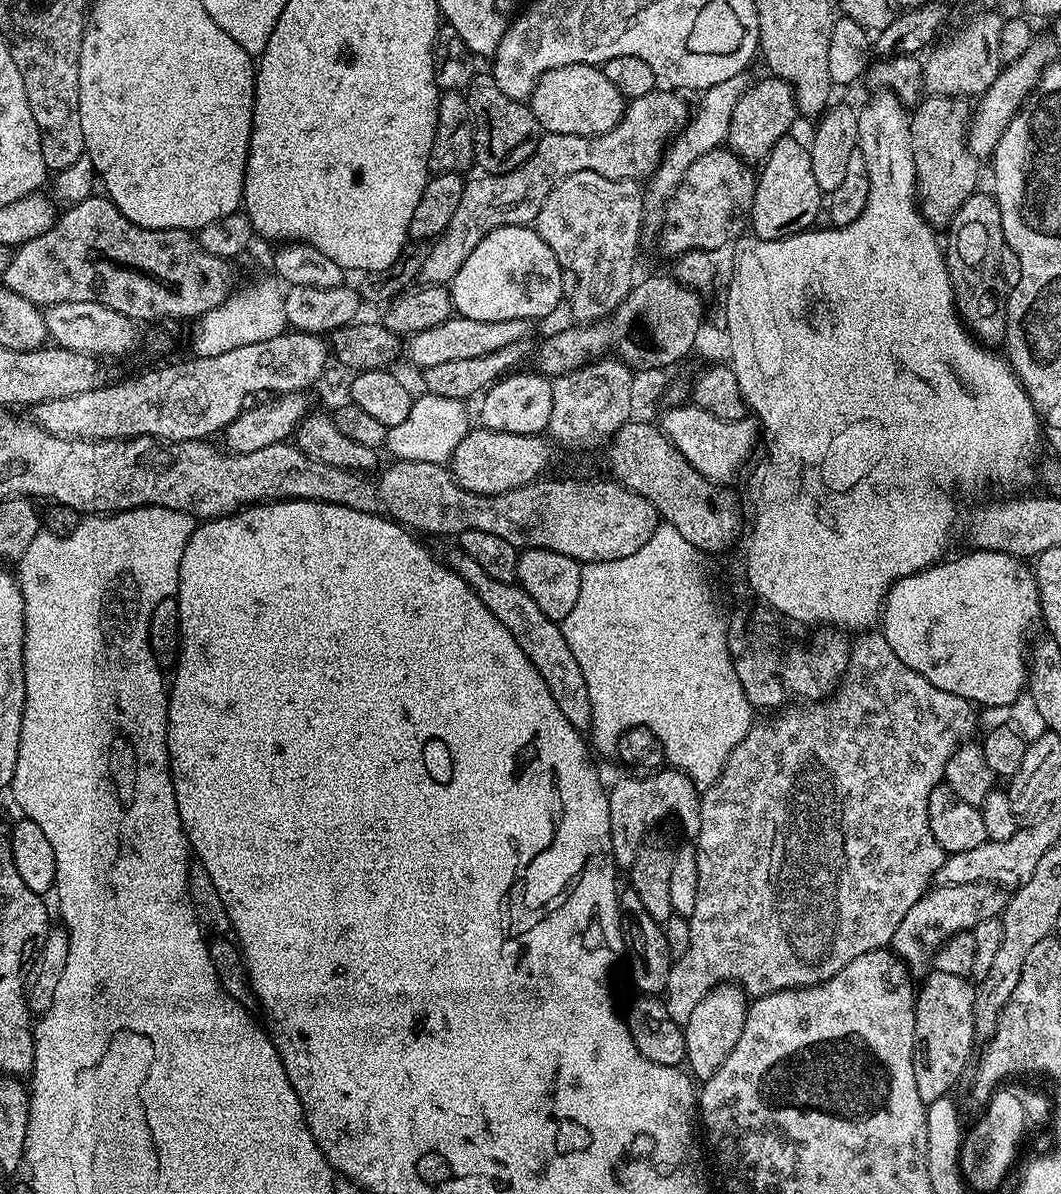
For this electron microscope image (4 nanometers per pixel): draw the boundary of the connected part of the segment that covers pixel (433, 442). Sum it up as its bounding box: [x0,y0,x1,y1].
[386,395,468,465]

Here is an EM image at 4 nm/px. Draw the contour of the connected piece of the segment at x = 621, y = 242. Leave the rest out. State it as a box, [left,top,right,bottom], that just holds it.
[534,172,646,322]

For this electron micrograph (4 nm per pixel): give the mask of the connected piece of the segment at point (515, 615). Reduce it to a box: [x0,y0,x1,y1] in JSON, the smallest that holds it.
[446,546,592,734]

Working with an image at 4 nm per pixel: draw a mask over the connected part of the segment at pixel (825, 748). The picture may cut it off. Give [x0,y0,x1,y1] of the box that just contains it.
[666,630,974,1026]

